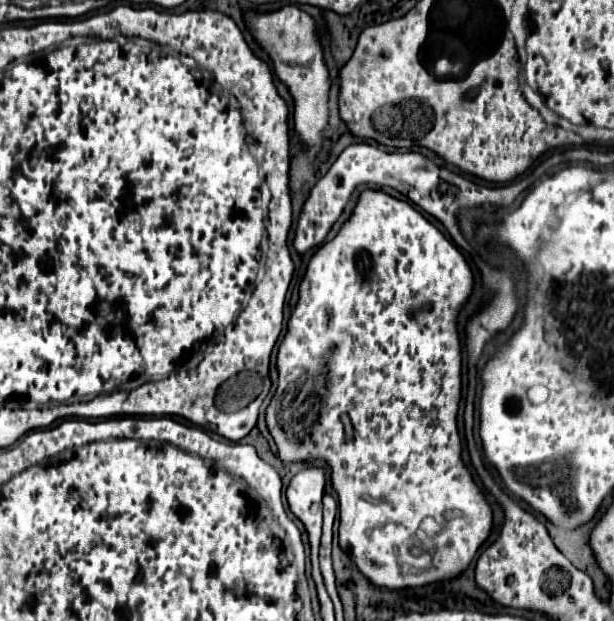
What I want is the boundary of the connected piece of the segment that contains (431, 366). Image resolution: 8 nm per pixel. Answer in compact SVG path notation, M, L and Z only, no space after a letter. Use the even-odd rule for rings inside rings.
M365 189L357 199L357 205L353 207L351 217L343 223L339 233L331 241L323 243L317 249L317 253L311 257L307 271L305 271L305 277L299 285L299 301L297 301L297 305L291 313L291 319L287 323L287 333L279 345L279 353L277 353L279 383L277 383L275 395L271 397L271 403L265 411L265 421L267 421L269 433L277 445L277 457L283 463L295 463L295 461L311 463L311 461L321 459L329 465L331 485L339 497L339 515L341 515L339 545L351 557L355 567L375 587L385 587L385 589L397 591L397 589L411 589L411 587L421 587L421 585L429 585L435 581L459 577L469 567L477 549L485 543L485 539L491 533L493 511L491 511L487 497L477 487L475 479L471 477L471 473L467 471L467 467L461 459L463 449L461 449L461 437L459 437L459 429L457 429L457 411L459 411L459 401L461 401L461 335L459 335L457 319L459 319L459 313L465 307L467 299L471 297L471 293L473 293L473 273L471 273L465 257L433 223L429 223L407 201L395 199L383 191ZM425 517L431 517L441 525L441 531L437 535L429 537L419 527L419 523ZM401 565L407 565L409 569L415 569L419 573L415 573L415 575L403 573Z

